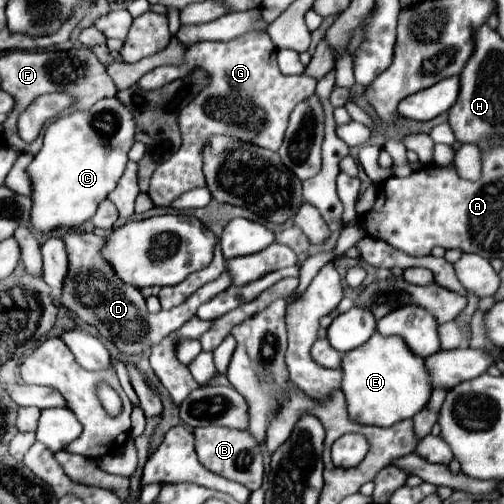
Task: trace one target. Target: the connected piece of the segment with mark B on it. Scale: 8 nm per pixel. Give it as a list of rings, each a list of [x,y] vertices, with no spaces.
[[[198,427],[194,429],[194,439],[196,439],[196,453],[200,463],[226,477],[232,481],[238,481],[242,485],[246,485],[250,491],[258,489],[262,485],[264,479],[264,465],[262,465],[262,451],[258,441],[254,441],[254,437],[250,437],[250,433],[240,431],[240,429],[222,429],[222,427]]]

